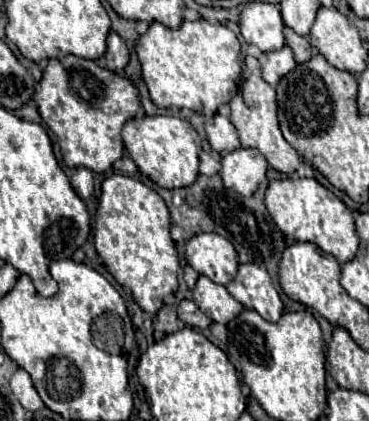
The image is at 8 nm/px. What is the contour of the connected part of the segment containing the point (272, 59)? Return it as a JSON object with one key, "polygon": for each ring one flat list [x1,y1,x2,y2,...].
{"polygon":[[284,45,280,51,262,53,258,57,258,61,262,65,262,77,270,85,276,85,286,73,290,73,296,67,294,53,292,53,292,49,288,45]]}

